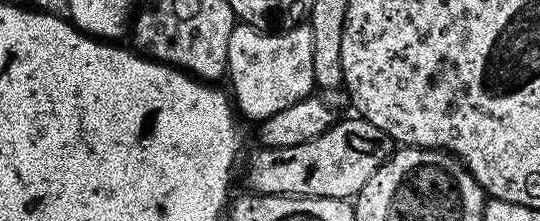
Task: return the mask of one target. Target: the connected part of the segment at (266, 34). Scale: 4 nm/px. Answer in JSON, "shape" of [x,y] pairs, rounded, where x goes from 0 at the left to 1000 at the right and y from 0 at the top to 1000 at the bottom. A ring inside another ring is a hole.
{"shape":[[[552,100],[528,136],[487,136],[470,109],[435,104],[422,172],[422,262],[419,267],[422,367],[433,394],[430,452],[450,529],[465,525],[470,552],[483,552],[504,516],[526,498],[550,452],[583,412],[578,317],[578,136],[572,104]]]}

